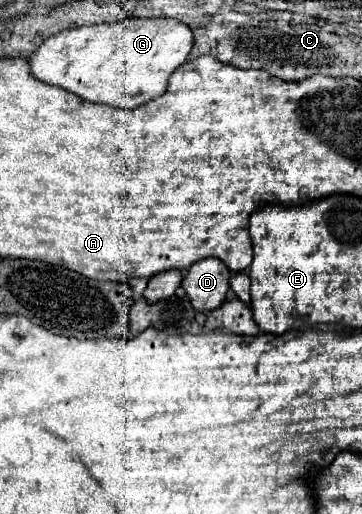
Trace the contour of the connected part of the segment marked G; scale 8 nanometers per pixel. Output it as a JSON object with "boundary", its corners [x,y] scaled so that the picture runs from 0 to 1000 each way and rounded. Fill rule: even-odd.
{"boundary":[[[343,39],[287,51],[227,51],[210,58],[177,58],[133,74],[110,97],[83,113],[83,140],[99,156],[166,167],[199,183],[215,183],[227,195],[276,198],[326,210],[381,210],[398,198],[414,198],[448,187],[464,171],[464,152],[475,140],[503,128],[530,97],[536,70],[530,58],[492,39]]]}

